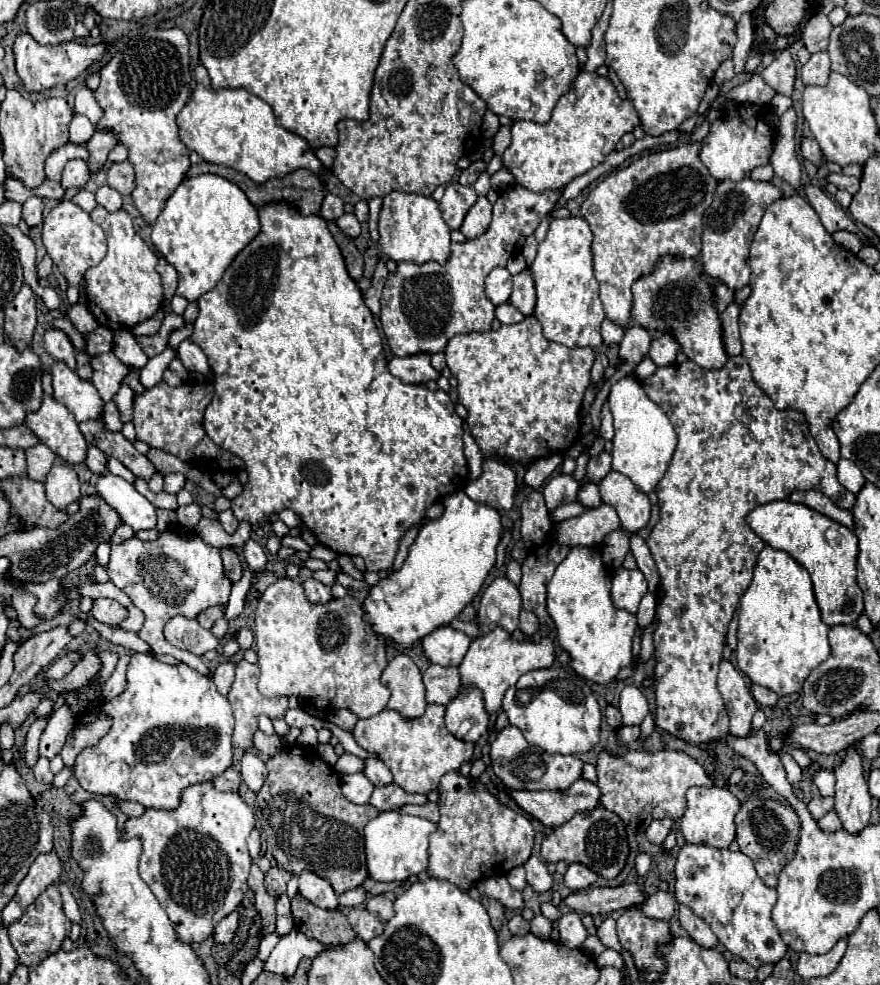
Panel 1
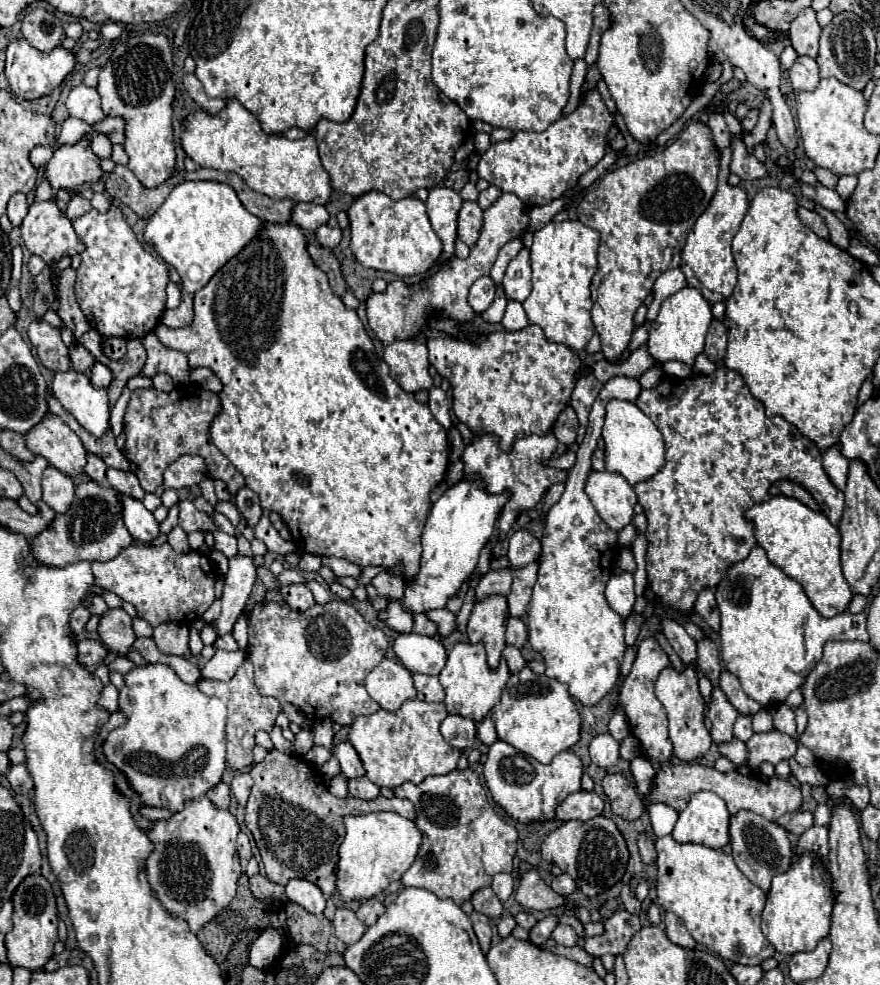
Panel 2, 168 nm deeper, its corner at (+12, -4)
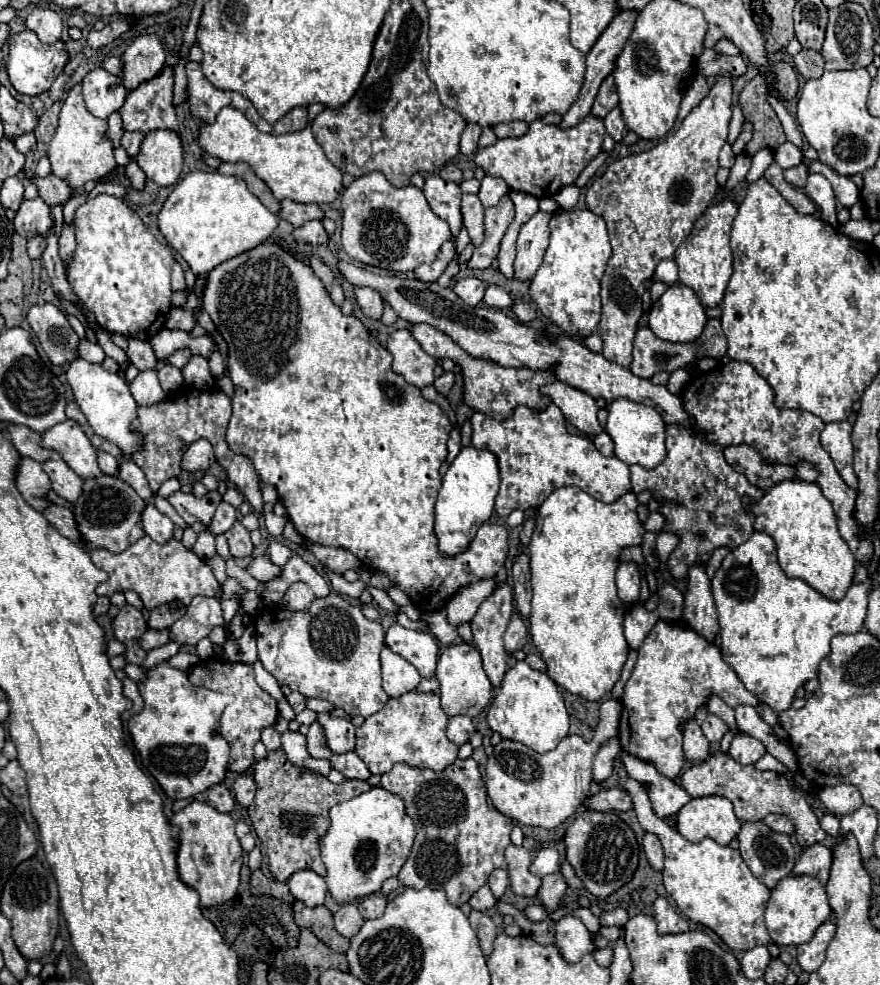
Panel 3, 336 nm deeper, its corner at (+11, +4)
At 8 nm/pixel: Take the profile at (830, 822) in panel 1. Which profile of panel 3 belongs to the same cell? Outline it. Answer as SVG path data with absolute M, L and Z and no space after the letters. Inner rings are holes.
M814 843L814 845L810 845L802 851L802 855L796 861L796 867L794 867L792 873L794 875L812 875L812 877L820 879L822 883L826 883L830 863L832 863L830 847L826 847L822 843Z

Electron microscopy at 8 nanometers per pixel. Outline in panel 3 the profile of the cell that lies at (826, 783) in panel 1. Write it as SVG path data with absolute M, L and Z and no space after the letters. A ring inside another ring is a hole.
M826 813L826 815L820 819L820 827L822 827L822 829L828 833L828 835L836 837L836 835L840 833L840 819L838 819L836 815Z

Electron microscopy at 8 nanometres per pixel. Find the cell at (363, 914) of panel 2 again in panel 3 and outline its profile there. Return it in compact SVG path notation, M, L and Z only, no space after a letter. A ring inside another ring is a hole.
M374 893L374 895L368 895L364 899L358 901L358 909L360 909L360 915L364 919L376 919L376 917L382 917L384 909L386 909L386 903L388 899L380 893Z

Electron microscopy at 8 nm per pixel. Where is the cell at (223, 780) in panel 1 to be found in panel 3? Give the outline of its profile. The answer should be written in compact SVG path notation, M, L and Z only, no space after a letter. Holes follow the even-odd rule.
M218 783L218 785L210 787L206 791L206 801L212 807L216 807L218 811L224 811L224 813L232 811L232 807L234 807L234 797L232 797L232 793L228 791L228 787L224 783Z

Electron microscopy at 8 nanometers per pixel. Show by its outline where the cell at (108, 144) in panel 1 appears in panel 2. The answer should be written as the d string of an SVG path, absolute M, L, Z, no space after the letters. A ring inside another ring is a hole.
M107 117L101 123L95 125L95 131L107 133L111 143L123 143L125 141L125 121L123 117Z

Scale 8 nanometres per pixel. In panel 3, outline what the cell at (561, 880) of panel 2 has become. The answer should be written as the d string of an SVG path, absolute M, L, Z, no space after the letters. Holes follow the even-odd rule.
M558 873L558 875L546 875L542 879L542 887L538 891L538 899L542 901L542 905L546 907L548 913L560 907L558 903L560 903L560 897L564 895L566 889L568 889L568 881L564 879L562 873Z

